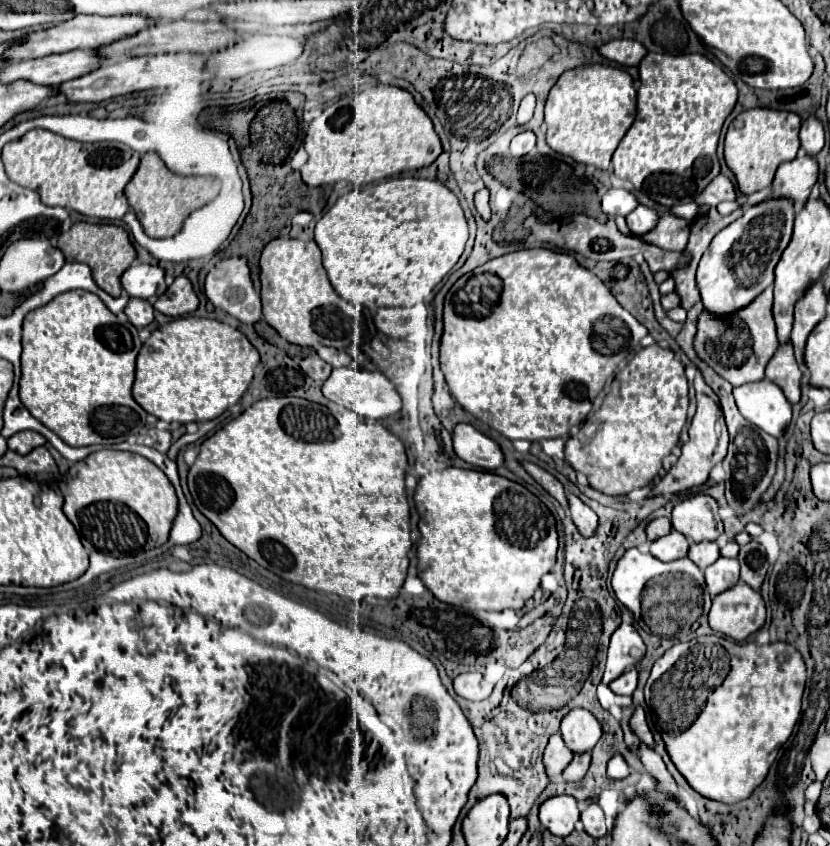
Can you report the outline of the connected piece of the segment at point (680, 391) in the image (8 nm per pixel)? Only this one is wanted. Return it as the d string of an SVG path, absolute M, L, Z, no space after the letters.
M654 342L638 350L614 378L600 410L580 430L584 440L576 440L576 434L568 438L566 460L576 472L586 474L590 486L602 494L622 496L644 488L660 474L662 460L676 448L688 408L689 385L682 362L670 348Z

